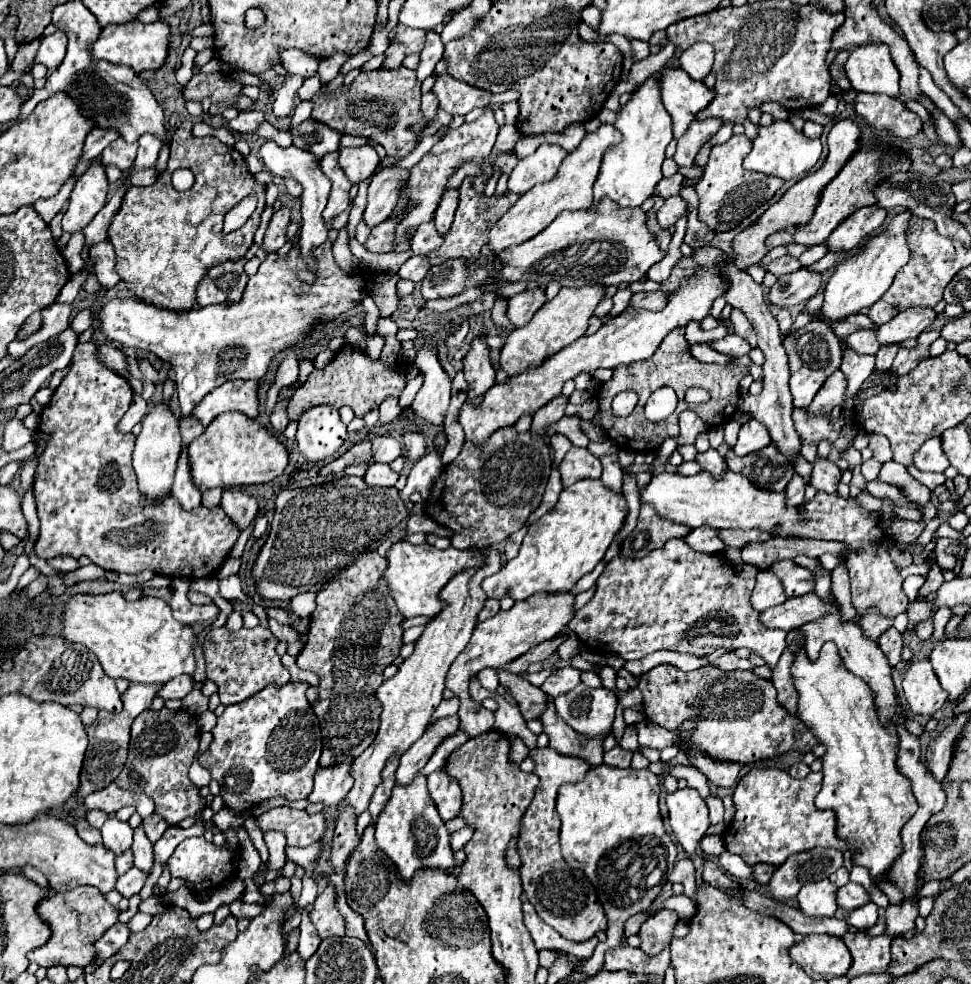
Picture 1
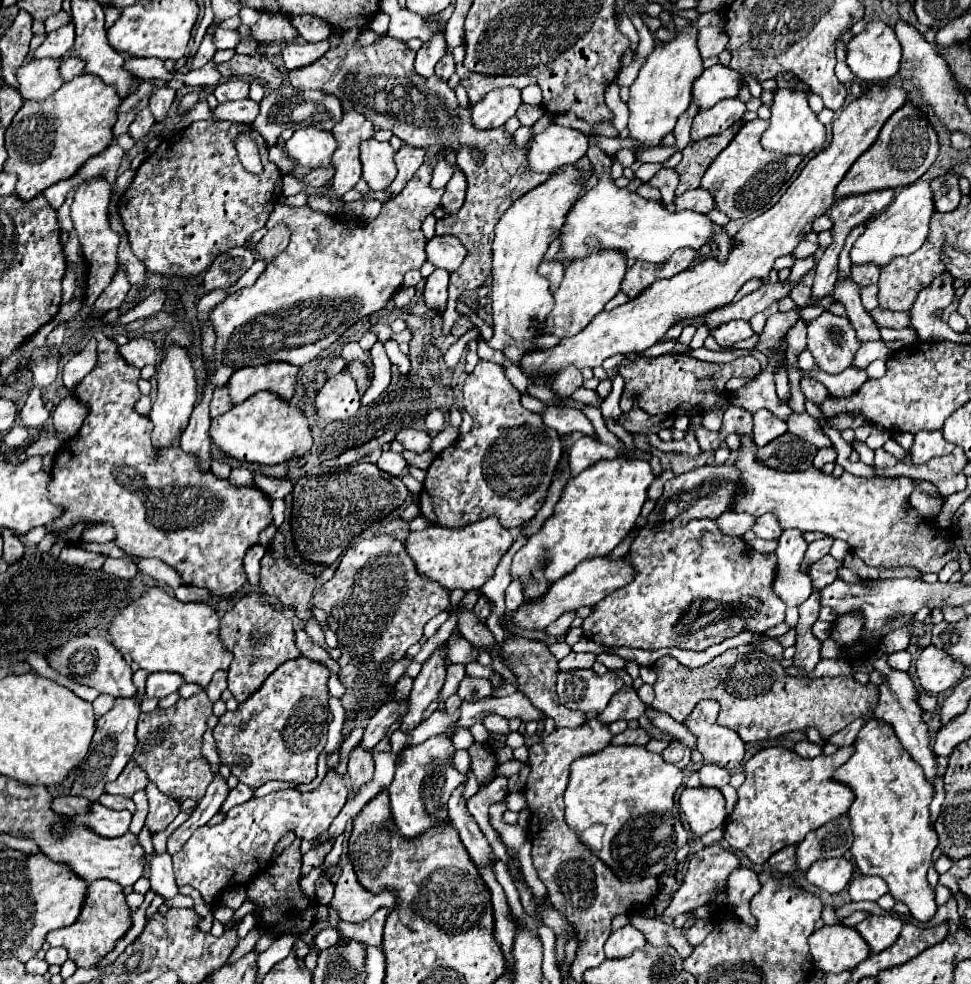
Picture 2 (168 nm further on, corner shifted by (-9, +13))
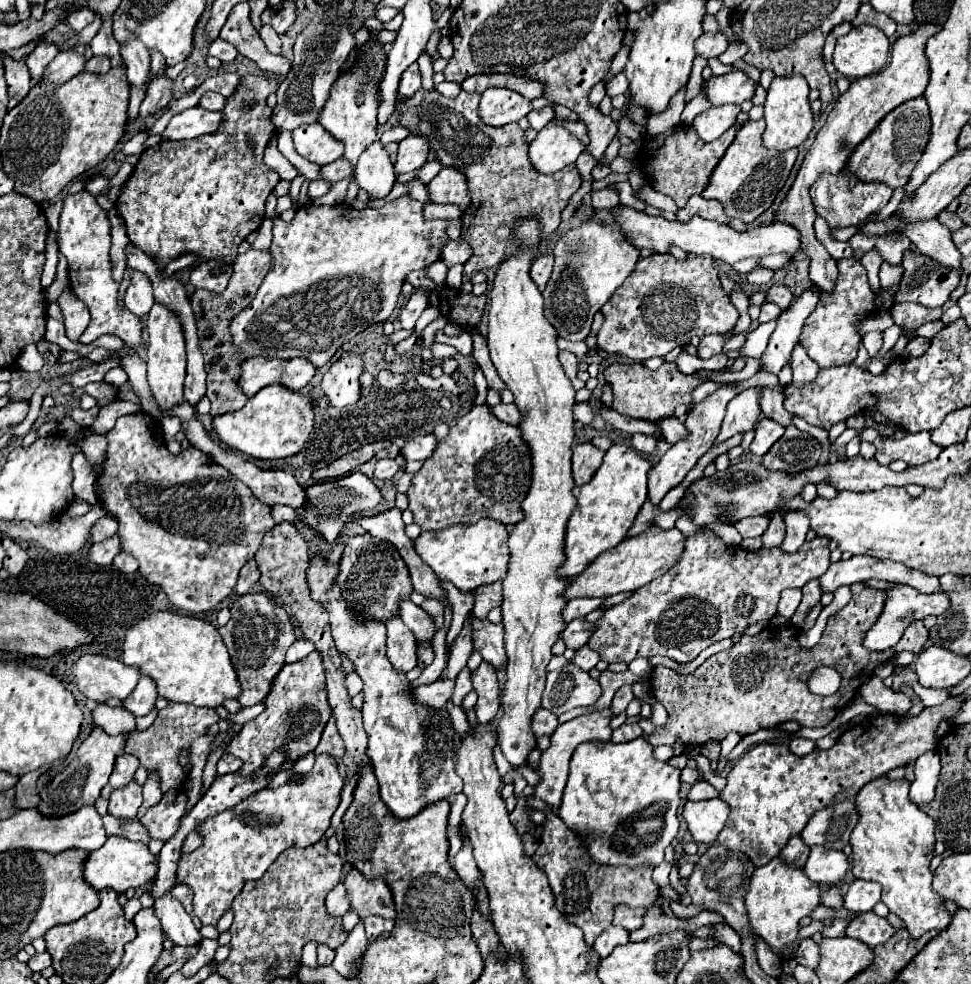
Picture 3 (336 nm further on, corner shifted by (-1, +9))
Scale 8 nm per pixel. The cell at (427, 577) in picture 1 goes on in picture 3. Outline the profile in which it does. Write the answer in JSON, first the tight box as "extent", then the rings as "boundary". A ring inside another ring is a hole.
{"extent":[415,519,509,593],"boundary":[[[481,519],[475,525],[453,525],[441,531],[423,531],[415,539],[415,551],[441,579],[453,583],[459,591],[469,593],[479,585],[505,577],[509,563],[507,539],[509,533],[505,525],[495,519]]]}

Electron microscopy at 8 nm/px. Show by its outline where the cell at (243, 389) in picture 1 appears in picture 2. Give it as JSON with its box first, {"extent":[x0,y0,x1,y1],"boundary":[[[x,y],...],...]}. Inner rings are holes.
{"extent":[227,361,299,403],"boundary":[[[271,361],[257,367],[241,367],[231,375],[227,387],[235,403],[243,403],[259,391],[273,391],[283,399],[291,399],[295,395],[297,373],[299,367],[295,365]]]}

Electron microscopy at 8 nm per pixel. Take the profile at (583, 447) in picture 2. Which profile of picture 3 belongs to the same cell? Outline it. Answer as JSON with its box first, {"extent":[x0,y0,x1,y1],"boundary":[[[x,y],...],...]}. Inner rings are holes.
{"extent":[573,443,603,485],"boundary":[[[579,443],[573,447],[573,479],[577,485],[583,485],[591,479],[591,475],[599,469],[603,461],[603,451],[593,447],[591,443]]]}

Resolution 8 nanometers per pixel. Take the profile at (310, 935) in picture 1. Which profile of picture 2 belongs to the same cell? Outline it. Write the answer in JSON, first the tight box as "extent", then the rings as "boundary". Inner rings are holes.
{"extent":[315,929,339,951],"boundary":[[[323,929],[317,937],[315,937],[315,945],[323,951],[323,949],[327,949],[327,947],[335,947],[339,943],[339,933],[337,933],[337,929]]]}

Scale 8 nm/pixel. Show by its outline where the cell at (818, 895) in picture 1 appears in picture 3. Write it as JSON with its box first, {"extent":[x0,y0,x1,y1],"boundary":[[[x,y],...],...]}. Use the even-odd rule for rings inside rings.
{"extent":[803,847,847,885],"boundary":[[[813,847],[803,867],[805,875],[819,885],[835,885],[843,881],[847,869],[847,857],[841,851],[827,851],[825,847]]]}

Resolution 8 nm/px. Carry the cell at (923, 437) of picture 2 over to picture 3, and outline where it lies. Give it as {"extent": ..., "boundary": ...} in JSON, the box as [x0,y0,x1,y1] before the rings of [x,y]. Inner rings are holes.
{"extent":[873,431,943,467],"boundary":[[[927,431],[907,433],[901,441],[891,441],[887,437],[877,437],[873,441],[873,445],[877,447],[875,459],[881,465],[889,465],[891,459],[901,459],[907,465],[915,467],[915,465],[923,465],[923,463],[929,463],[929,461],[937,459],[939,453],[943,451],[939,445],[935,445],[931,441],[931,433],[927,433]]]}

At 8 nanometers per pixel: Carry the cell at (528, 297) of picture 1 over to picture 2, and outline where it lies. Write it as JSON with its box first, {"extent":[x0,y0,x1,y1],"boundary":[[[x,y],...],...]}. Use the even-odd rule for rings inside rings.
{"extent":[539,259,565,293],"boundary":[[[543,259],[543,263],[539,265],[539,275],[543,275],[545,279],[551,281],[551,291],[555,293],[561,279],[563,279],[563,273],[565,273],[565,265],[563,261],[559,259]]]}

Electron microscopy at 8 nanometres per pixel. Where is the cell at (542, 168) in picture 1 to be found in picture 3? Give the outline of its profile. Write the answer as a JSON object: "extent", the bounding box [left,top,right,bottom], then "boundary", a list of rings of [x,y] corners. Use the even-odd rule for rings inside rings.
{"extent":[529,125,585,173],"boundary":[[[545,125],[529,143],[531,165],[539,173],[557,173],[577,161],[585,147],[559,125]]]}

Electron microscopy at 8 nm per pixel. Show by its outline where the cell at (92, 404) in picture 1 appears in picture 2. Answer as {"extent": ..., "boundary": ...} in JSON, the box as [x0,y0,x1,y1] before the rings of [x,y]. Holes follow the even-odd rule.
{"extent":[47,331,273,597],"boundary":[[[95,331],[99,343],[99,361],[95,369],[85,375],[77,385],[77,399],[89,405],[89,415],[81,431],[65,441],[55,453],[53,479],[49,483],[49,499],[55,505],[63,505],[65,513],[47,525],[47,529],[59,531],[75,525],[77,521],[109,523],[115,527],[115,543],[127,553],[137,557],[157,557],[181,575],[183,585],[195,585],[209,591],[213,597],[229,597],[247,581],[243,569],[245,551],[259,543],[259,533],[273,523],[271,503],[261,489],[255,487],[231,487],[227,479],[215,477],[211,471],[199,467],[195,455],[185,453],[181,447],[157,451],[151,445],[151,419],[135,413],[133,405],[141,397],[137,387],[139,369],[129,367],[117,353],[117,345]]]}

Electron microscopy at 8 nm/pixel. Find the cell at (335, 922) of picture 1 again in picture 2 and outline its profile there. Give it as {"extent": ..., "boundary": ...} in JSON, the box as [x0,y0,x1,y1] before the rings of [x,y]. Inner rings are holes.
{"extent":[331,865,397,923],"boundary":[[[345,865],[339,881],[335,883],[335,897],[331,905],[339,911],[339,917],[343,921],[363,923],[381,907],[393,909],[397,905],[397,899],[393,891],[383,891],[377,895],[365,891],[357,881],[353,865]]]}

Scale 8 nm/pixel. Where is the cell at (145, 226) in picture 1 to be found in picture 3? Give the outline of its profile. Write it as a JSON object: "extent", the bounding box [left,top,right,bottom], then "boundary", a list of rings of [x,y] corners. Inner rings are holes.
{"extent":[115,75,279,265],"boundary":[[[247,75],[241,79],[233,97],[229,97],[223,109],[223,127],[215,135],[201,135],[183,141],[161,141],[141,153],[131,177],[121,187],[115,201],[115,209],[127,227],[129,241],[149,255],[157,265],[167,265],[181,255],[195,255],[199,259],[235,257],[239,243],[259,229],[265,217],[265,199],[275,189],[279,175],[263,163],[263,149],[273,137],[271,109],[267,107],[267,95],[279,87],[277,77]]]}

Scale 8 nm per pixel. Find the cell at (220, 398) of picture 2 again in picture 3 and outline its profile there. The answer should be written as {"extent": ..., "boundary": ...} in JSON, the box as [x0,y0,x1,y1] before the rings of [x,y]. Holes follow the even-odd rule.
{"extent":[191,249,271,415],"boundary":[[[249,249],[245,255],[239,255],[235,259],[235,271],[231,275],[231,283],[223,293],[211,293],[211,291],[195,291],[191,295],[193,313],[197,319],[199,329],[199,347],[205,357],[205,369],[207,369],[207,397],[211,401],[211,415],[223,415],[229,411],[237,411],[247,403],[247,397],[237,387],[239,379],[239,363],[231,363],[231,339],[227,331],[227,323],[231,321],[231,315],[239,313],[255,295],[259,289],[263,277],[271,269],[271,253],[261,249]]]}

